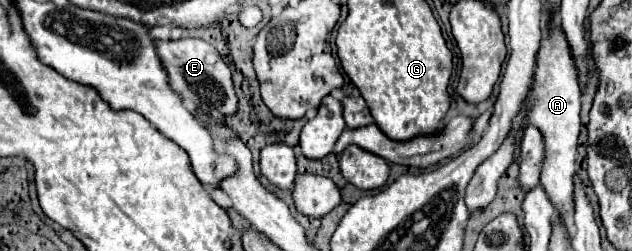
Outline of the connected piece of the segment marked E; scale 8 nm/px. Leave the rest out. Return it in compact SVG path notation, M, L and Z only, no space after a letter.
M185 38L185 40L155 40L159 58L163 60L163 66L169 74L171 86L183 96L183 100L193 102L195 106L215 112L219 116L233 116L237 112L237 94L231 82L231 72L219 52L203 40L195 38Z

